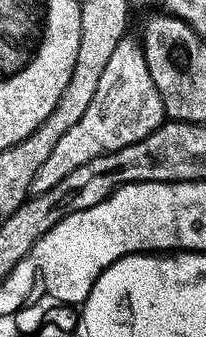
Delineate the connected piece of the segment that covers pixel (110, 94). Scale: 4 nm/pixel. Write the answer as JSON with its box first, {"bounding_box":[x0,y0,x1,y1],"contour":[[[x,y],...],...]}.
{"bounding_box":[31,35,168,196],"contour":[[[126,35],[112,54],[99,82],[99,89],[82,121],[67,133],[39,169],[31,189],[32,196],[47,194],[71,173],[93,160],[139,143],[153,135],[168,120],[162,95],[155,89],[147,66],[144,44],[133,35]]]}

